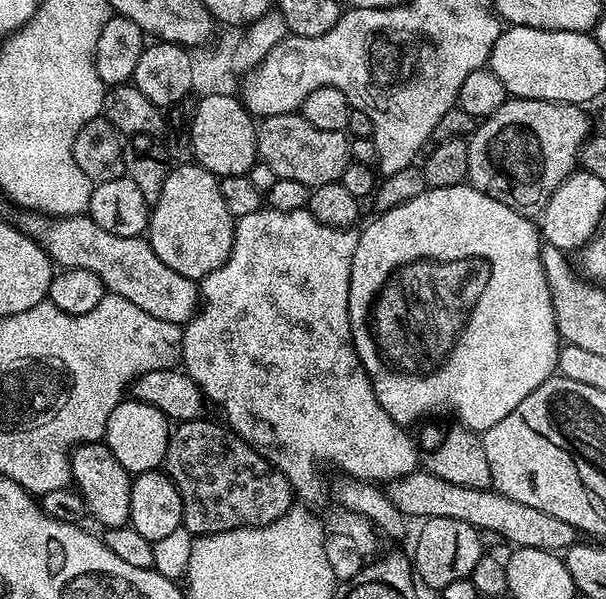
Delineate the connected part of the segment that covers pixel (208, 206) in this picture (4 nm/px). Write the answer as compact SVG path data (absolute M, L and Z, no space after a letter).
M175 164L161 186L161 194L150 209L150 221L146 235L153 250L169 270L185 274L185 278L199 282L213 270L217 270L229 258L235 220L221 198L220 177L205 170L200 164Z

